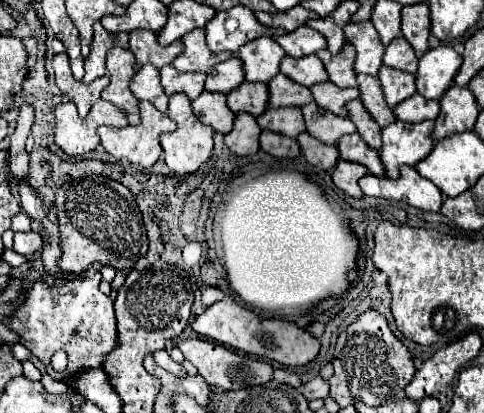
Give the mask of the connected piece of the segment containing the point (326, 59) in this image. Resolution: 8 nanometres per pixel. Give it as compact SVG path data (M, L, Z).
M345 44L343 50L339 54L329 54L327 50L319 50L317 56L321 58L329 80L341 88L349 88L349 86L357 86L355 80L355 72L353 72L353 58L355 58L355 48L351 48L351 44Z

